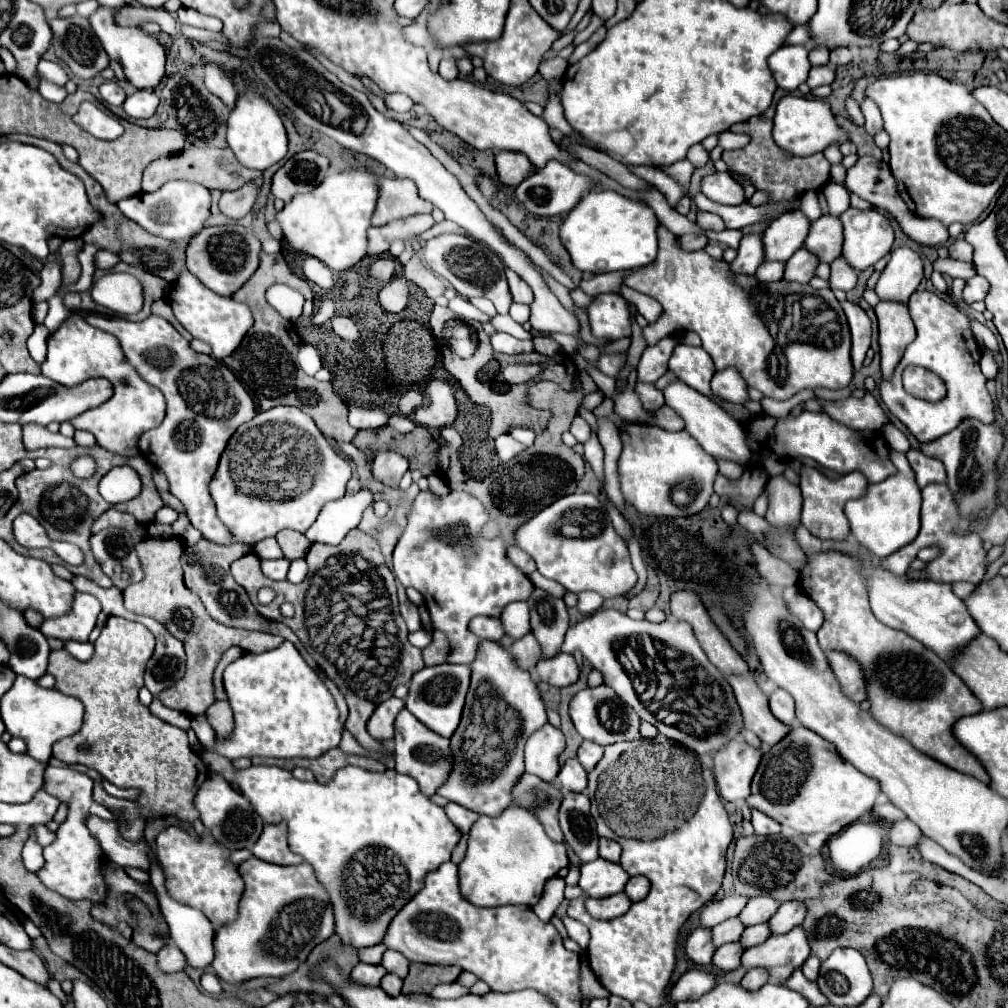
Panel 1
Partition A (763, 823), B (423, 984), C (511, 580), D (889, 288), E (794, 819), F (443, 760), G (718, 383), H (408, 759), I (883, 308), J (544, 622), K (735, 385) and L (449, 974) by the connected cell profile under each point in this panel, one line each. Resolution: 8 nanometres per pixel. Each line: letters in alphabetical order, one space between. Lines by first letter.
A
B L
C
D
E
F H
G K
I
J

